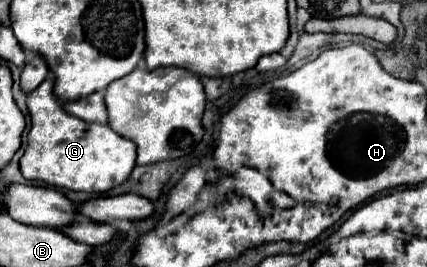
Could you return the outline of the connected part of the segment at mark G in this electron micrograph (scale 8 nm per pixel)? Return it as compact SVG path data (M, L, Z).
M52 73L46 77L46 81L36 87L28 95L28 109L30 109L30 119L32 119L32 129L28 133L28 149L20 159L20 171L26 179L30 181L42 181L50 187L62 187L70 191L86 191L86 193L104 193L120 183L124 183L132 169L136 167L136 143L114 133L108 125L100 123L86 123L74 115L68 115L60 101L56 99L54 91L54 77Z

